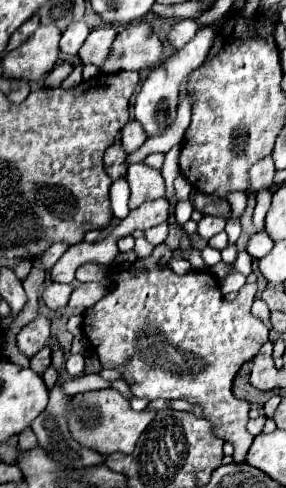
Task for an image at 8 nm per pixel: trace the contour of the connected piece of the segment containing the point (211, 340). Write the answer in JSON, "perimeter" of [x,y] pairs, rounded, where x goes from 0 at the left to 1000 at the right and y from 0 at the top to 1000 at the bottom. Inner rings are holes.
{"perimeter":[[[566,545],[455,566],[427,553],[392,578],[378,602],[322,631],[294,635],[287,676],[308,689],[315,709],[343,725],[357,754],[399,754],[427,762],[483,816],[524,824],[552,816],[636,816],[664,828],[706,832],[713,857],[741,865],[755,893],[818,910],[818,947],[860,947],[867,918],[888,902],[888,893],[860,885],[874,828],[818,811],[811,783],[846,746],[895,730],[909,705],[937,701],[937,672],[874,643],[888,602],[895,578],[853,582],[811,619],[776,615],[762,574],[734,557],[657,557],[643,566],[622,566],[587,545]]]}

